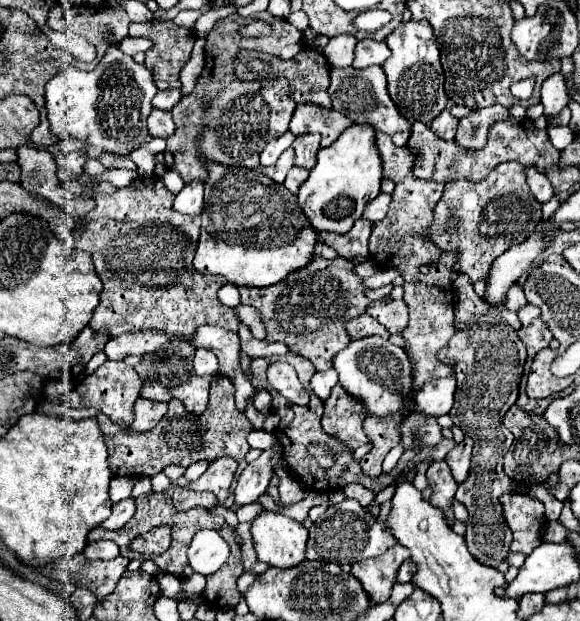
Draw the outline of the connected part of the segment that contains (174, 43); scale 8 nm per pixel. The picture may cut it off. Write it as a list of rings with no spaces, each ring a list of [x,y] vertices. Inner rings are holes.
[[[152,20],[146,24],[130,24],[130,36],[142,36],[150,38],[154,46],[146,52],[146,66],[154,76],[154,82],[158,90],[168,90],[168,88],[180,88],[180,70],[188,62],[192,46],[194,46],[194,34],[188,28],[182,28],[174,22],[162,22],[162,20]]]

